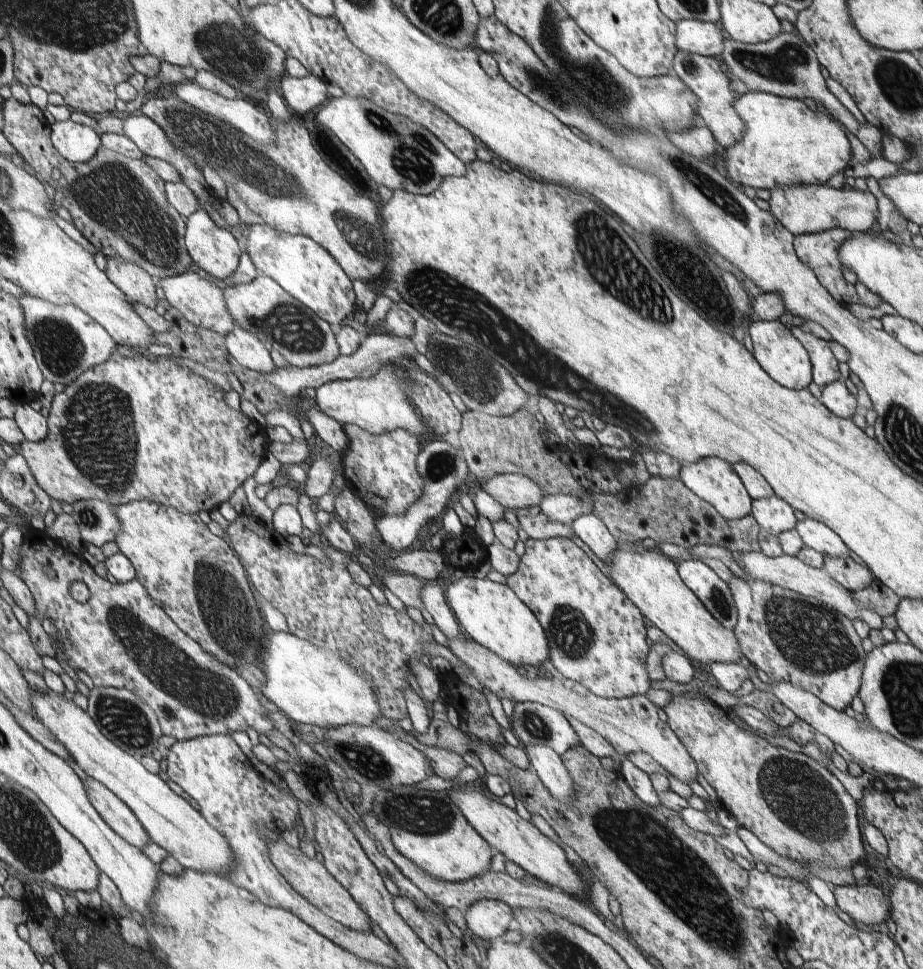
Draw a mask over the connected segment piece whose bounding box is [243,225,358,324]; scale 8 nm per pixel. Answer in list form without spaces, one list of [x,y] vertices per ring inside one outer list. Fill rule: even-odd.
[[[268,225],[248,226],[247,236],[243,242],[260,274],[273,278],[284,290],[303,302],[309,310],[313,310],[329,324],[340,324],[351,312],[354,313],[358,310],[352,279],[321,243],[314,242],[314,239],[302,235],[282,233]]]

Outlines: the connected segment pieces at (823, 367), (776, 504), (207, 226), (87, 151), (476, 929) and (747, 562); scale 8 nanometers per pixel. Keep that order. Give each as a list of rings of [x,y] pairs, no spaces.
[[[793,326],[791,331],[808,351],[813,366],[813,381],[818,386],[824,387],[838,381],[840,378],[839,360],[834,356],[829,341],[806,332],[802,327]]]
[[[777,495],[765,499],[753,499],[751,515],[762,529],[773,535],[792,531],[799,523],[794,509]]]
[[[202,208],[189,216],[186,233],[186,246],[193,255],[196,268],[202,268],[216,280],[225,280],[233,276],[240,266],[240,246],[232,233],[224,227],[219,227]]]
[[[71,119],[52,123],[52,141],[60,154],[73,163],[89,161],[102,147],[95,130]]]
[[[483,900],[475,902],[464,913],[467,927],[476,936],[495,941],[514,926],[513,908],[502,901]]]
[[[746,551],[732,553],[737,564],[754,580],[767,582],[773,585],[781,586],[785,589],[820,599],[824,604],[835,608],[850,620],[859,618],[870,626],[871,629],[880,629],[884,626],[882,617],[871,610],[865,609],[859,605],[852,597],[851,592],[846,590],[845,586],[839,585],[824,569],[815,569],[803,563],[797,556],[782,555],[779,557],[766,556],[762,551]]]

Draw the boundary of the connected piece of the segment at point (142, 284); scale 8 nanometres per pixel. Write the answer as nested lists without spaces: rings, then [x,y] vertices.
[[[106,257],[108,269],[105,271],[109,278],[134,303],[156,309],[156,281],[149,271],[123,257]]]

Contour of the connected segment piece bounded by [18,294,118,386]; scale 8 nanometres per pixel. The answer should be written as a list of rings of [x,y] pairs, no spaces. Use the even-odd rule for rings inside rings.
[[[32,295],[19,299],[25,311],[25,333],[33,345],[33,351],[46,380],[54,384],[69,385],[82,373],[95,366],[104,365],[116,352],[117,343],[112,335],[85,311],[72,305],[55,305]]]

